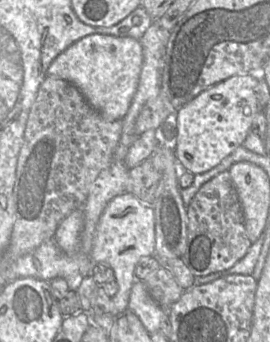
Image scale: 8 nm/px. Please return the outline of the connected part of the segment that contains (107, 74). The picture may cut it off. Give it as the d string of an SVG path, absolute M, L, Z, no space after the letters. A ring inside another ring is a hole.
M92 34L61 52L50 64L47 75L76 86L88 104L106 120L123 120L138 87L143 59L141 43L135 38Z

